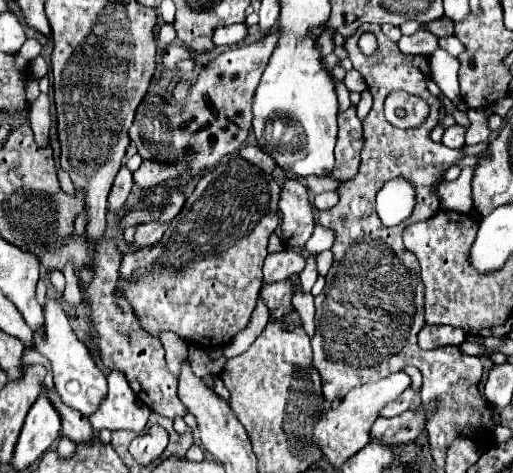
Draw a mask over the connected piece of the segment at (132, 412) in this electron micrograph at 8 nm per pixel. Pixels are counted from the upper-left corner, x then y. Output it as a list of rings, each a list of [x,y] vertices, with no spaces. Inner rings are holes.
[[[118,370],[108,374],[108,396],[102,400],[98,410],[88,418],[94,430],[132,430],[142,434],[150,416],[148,406],[138,406],[136,394],[132,392],[126,376]]]

